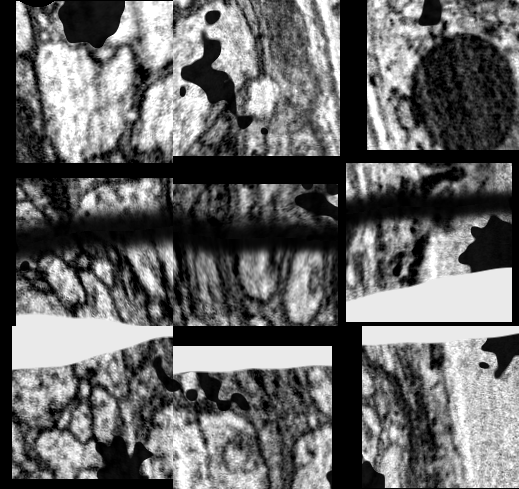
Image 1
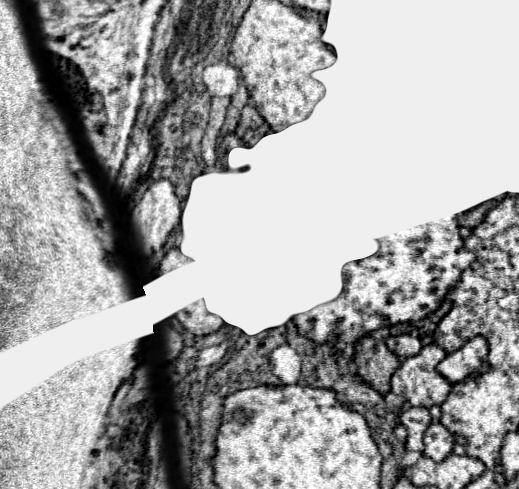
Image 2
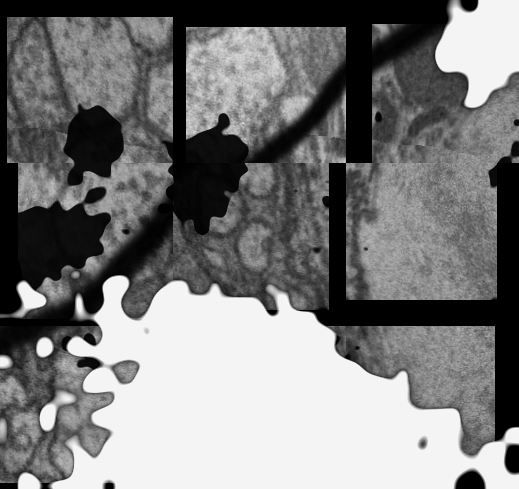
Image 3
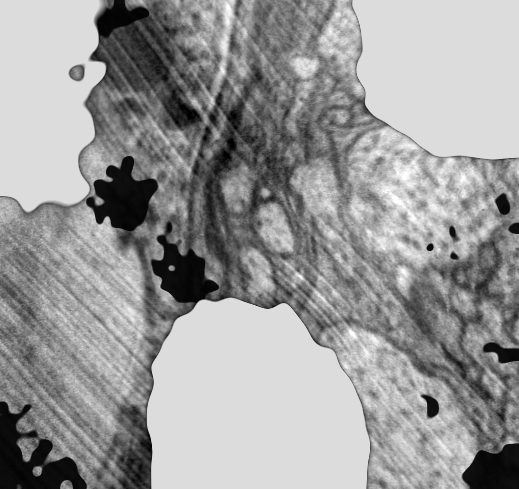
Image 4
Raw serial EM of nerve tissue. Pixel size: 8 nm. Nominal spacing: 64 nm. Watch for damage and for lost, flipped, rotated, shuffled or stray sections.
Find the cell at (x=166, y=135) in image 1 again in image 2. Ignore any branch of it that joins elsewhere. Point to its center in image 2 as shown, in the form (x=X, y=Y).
(x=296, y=85)

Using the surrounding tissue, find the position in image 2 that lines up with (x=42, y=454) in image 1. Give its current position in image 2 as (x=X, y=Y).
(x=478, y=477)

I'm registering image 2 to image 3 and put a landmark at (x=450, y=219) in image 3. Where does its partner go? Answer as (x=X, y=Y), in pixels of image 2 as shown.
(x=15, y=290)

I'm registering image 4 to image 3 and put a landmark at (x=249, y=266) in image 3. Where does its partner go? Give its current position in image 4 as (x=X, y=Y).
(x=266, y=290)

